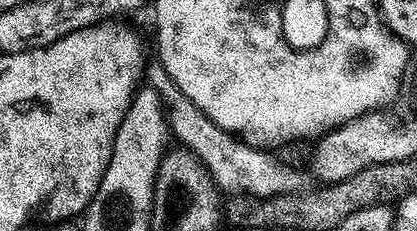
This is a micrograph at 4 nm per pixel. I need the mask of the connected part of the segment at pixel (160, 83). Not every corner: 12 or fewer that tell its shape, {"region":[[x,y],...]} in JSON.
{"region":[[151,62],[171,136],[223,192],[292,195],[292,164],[220,129]]}

